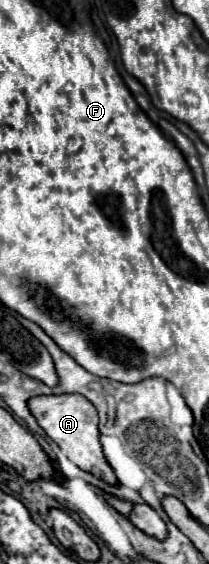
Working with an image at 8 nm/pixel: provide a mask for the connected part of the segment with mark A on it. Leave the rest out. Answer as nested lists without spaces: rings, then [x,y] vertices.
[[[44,394],[44,396],[34,396],[28,400],[28,408],[32,412],[32,416],[36,418],[36,422],[40,424],[40,428],[48,434],[48,438],[52,438],[58,448],[82,470],[94,474],[96,478],[108,482],[108,484],[118,484],[104,452],[102,452],[102,444],[100,444],[100,432],[98,432],[98,412],[96,408],[80,394],[60,394],[60,396],[52,396],[52,394]]]

